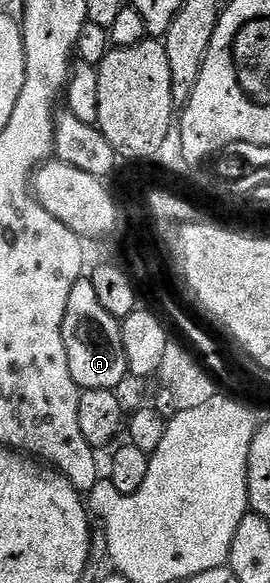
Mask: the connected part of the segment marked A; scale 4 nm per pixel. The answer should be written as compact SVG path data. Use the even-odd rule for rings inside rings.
M82 277L68 296L68 308L64 308L62 339L68 356L68 368L79 391L117 391L118 385L128 378L130 365L124 352L121 321L110 315L103 304L100 304L89 277Z

